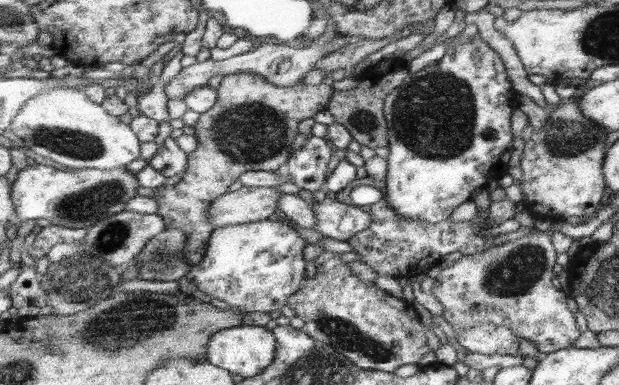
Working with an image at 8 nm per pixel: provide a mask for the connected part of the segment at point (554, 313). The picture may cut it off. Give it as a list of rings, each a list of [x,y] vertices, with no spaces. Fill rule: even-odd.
[[[537,231],[536,234],[505,242],[501,247],[477,255],[464,255],[452,266],[440,272],[436,271],[437,277],[431,293],[444,307],[442,317],[457,332],[486,322],[509,327],[520,339],[533,342],[542,356],[575,345],[575,341],[581,337],[581,329],[575,321],[573,311],[569,309],[567,294],[553,285],[553,278],[556,277],[553,267],[557,265],[557,251],[553,247],[551,237],[553,235],[548,235],[547,231]]]

